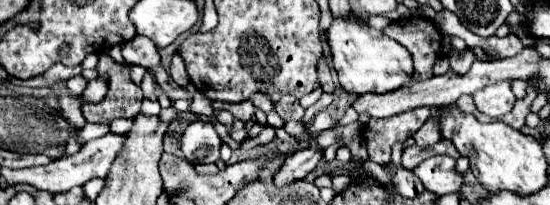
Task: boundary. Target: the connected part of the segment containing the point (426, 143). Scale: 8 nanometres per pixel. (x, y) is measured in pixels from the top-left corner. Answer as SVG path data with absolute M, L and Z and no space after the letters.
M430 117L430 119L426 121L426 125L420 127L420 131L414 133L414 141L416 141L416 145L420 145L420 147L430 147L430 145L438 143L440 139L442 139L442 135L440 135L440 131L438 131L438 121L436 121L434 117Z

